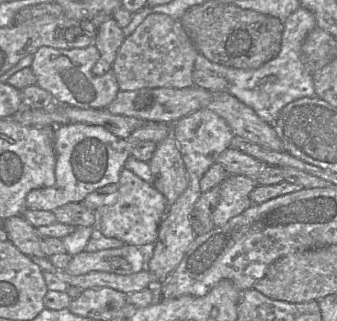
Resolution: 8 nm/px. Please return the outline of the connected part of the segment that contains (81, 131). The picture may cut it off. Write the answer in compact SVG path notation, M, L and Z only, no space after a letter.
M82 123L55 127L56 153L55 184L30 191L26 196L26 209L53 211L67 203L82 202L94 190L119 183L129 150L127 140L121 139L105 128Z

